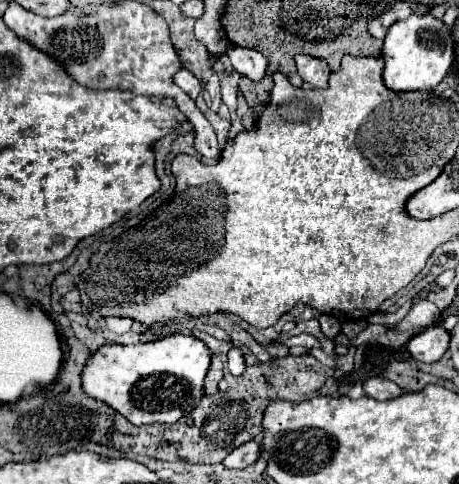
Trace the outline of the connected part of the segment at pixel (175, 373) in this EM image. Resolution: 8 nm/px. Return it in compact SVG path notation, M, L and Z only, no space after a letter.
M173 334L149 344L101 346L83 370L83 392L109 404L131 424L175 424L203 400L203 380L211 368L209 346L195 338Z

